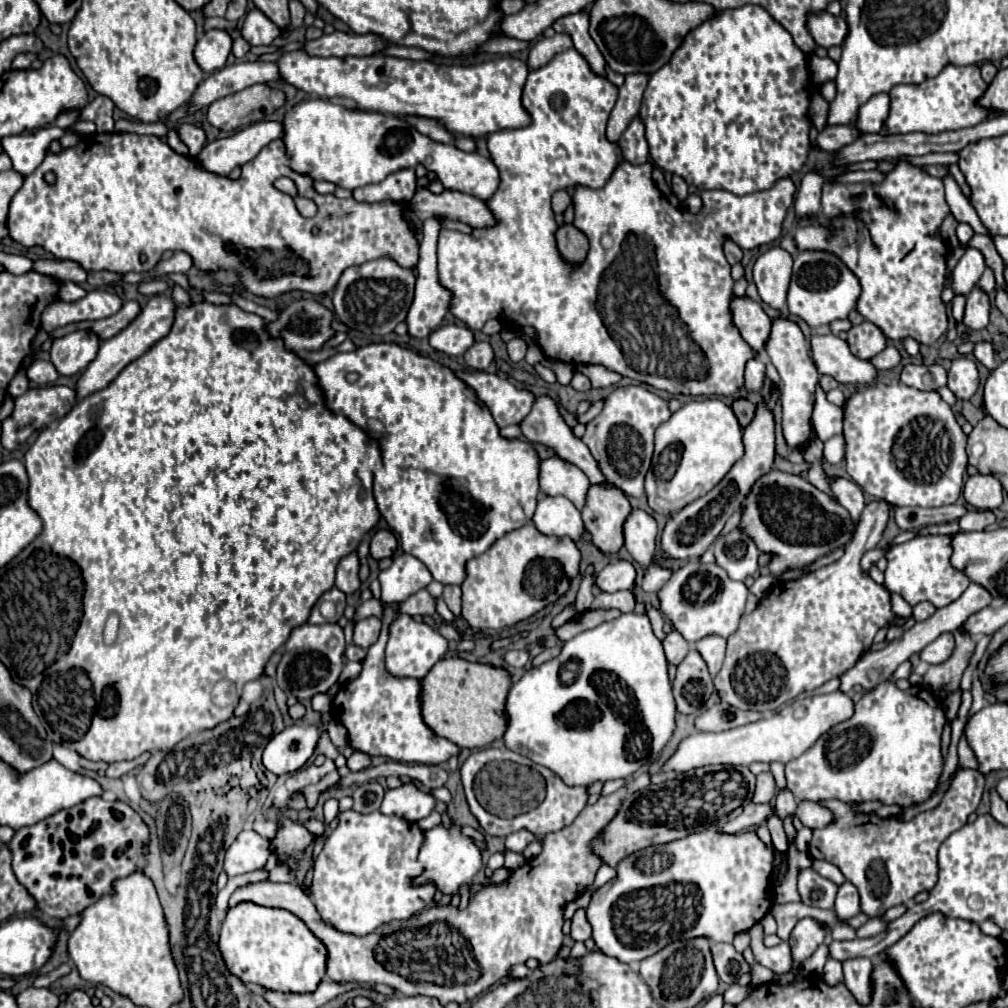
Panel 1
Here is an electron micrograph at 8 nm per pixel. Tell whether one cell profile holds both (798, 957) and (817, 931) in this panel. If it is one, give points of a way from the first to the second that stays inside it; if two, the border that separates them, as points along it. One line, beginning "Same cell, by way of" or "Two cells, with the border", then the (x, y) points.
Same cell, by way of (806, 941)

